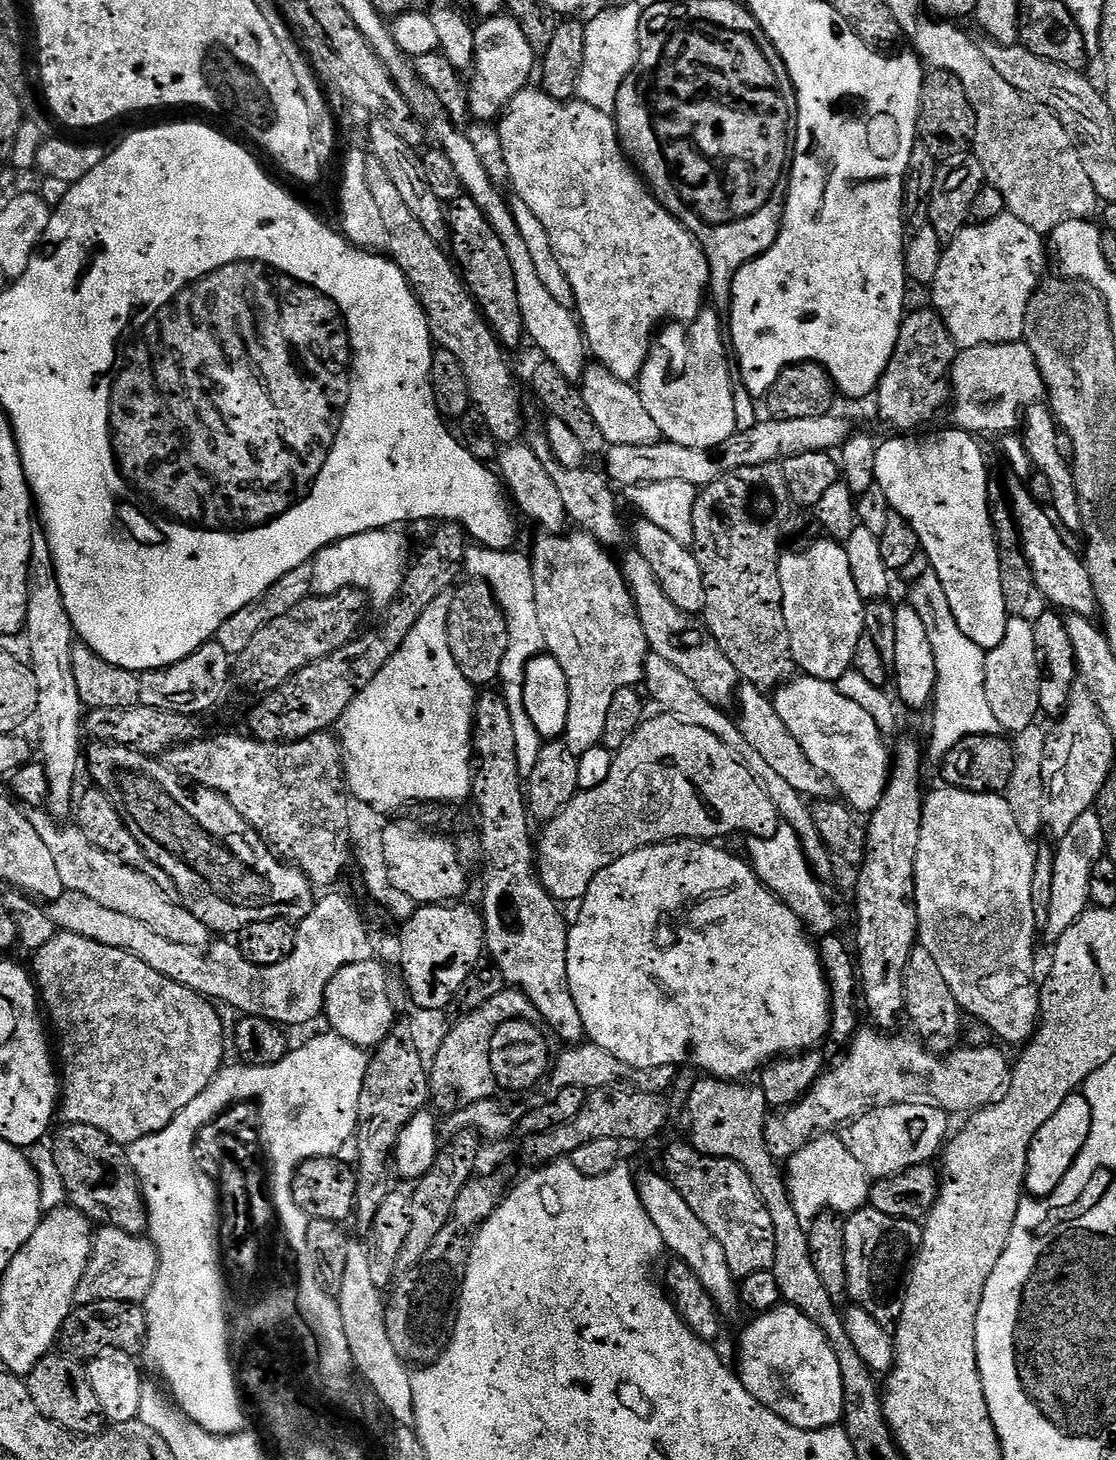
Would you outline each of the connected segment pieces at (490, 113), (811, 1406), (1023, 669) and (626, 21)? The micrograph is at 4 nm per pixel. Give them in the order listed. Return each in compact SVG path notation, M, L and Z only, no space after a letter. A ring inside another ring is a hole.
M507 14L484 18L474 28L476 55L472 57L474 71L468 88L468 110L480 120L495 121L507 109L508 103L529 87L538 68L538 54L526 42L522 26ZM476 72L476 73L475 73Z
M781 1302L774 1310L756 1316L744 1328L740 1336L740 1368L738 1375L742 1386L763 1408L769 1408L778 1418L790 1422L790 1426L807 1432L837 1427L844 1419L844 1391L842 1390L842 1370L826 1334L806 1318L799 1310L787 1302Z
M1009 616L1006 622L1006 635L998 646L987 649L984 657L984 669L986 670L986 699L990 702L990 710L994 710L994 718L998 718L1001 729L1005 733L1015 734L1026 730L1031 724L1037 723L1041 715L1040 699L1040 663L1034 646L1034 630L1032 620L1028 616Z
M624 4L609 12L600 12L592 21L584 24L586 50L582 58L582 70L576 83L576 96L583 102L594 106L594 110L615 113L618 90L622 82L632 73L638 58L638 30L642 15L641 5Z

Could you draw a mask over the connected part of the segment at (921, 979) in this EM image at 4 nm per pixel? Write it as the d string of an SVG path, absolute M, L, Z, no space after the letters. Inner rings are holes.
M917 946L908 959L908 969L904 975L904 1010L907 1019L912 1019L915 1035L926 1042L932 1050L952 1050L957 1047L956 1039L960 1036L960 1016L962 1009L954 998L954 990L950 990L946 978L942 978L942 970L938 970L938 962L930 955L930 950Z

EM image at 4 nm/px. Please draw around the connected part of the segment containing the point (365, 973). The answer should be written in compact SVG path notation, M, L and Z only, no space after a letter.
M373 958L366 962L354 962L354 966L342 966L338 974L326 986L323 1019L333 1033L346 1042L365 1050L375 1049L388 1036L392 1025L397 1023L396 1004L392 1001L392 980L388 972Z

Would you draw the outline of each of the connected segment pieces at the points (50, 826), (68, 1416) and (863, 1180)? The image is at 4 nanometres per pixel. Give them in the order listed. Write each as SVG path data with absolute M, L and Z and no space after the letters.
M32 810L27 813L30 826L38 830L38 838L46 842L50 855L54 858L54 866L58 866L58 874L62 877L65 889L78 894L86 894L86 898L94 898L94 902L107 906L110 910L118 910L118 914L127 914L129 918L150 926L154 934L162 934L162 938L170 938L170 942L178 942L197 950L209 947L210 933L208 928L183 903L166 898L150 878L139 868L131 868L122 863L117 856L98 850L75 826L65 826L57 822L47 811Z
M63 1354L43 1356L38 1362L38 1366L34 1366L34 1370L28 1372L26 1383L30 1398L34 1398L34 1406L38 1406L38 1410L48 1420L53 1420L67 1432L75 1432L78 1436L97 1435L96 1395L88 1381L85 1365L81 1361Z
M821 1134L786 1161L788 1197L805 1230L823 1212L851 1214L870 1200L870 1177L836 1134Z

